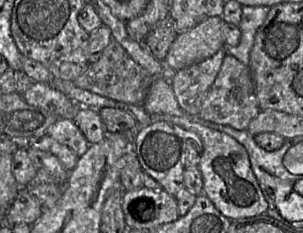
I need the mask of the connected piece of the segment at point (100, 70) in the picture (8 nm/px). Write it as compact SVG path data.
M113 40L103 50L101 57L89 63L86 70L73 83L76 87L127 104L142 104L154 81L144 68L136 63L124 47Z

